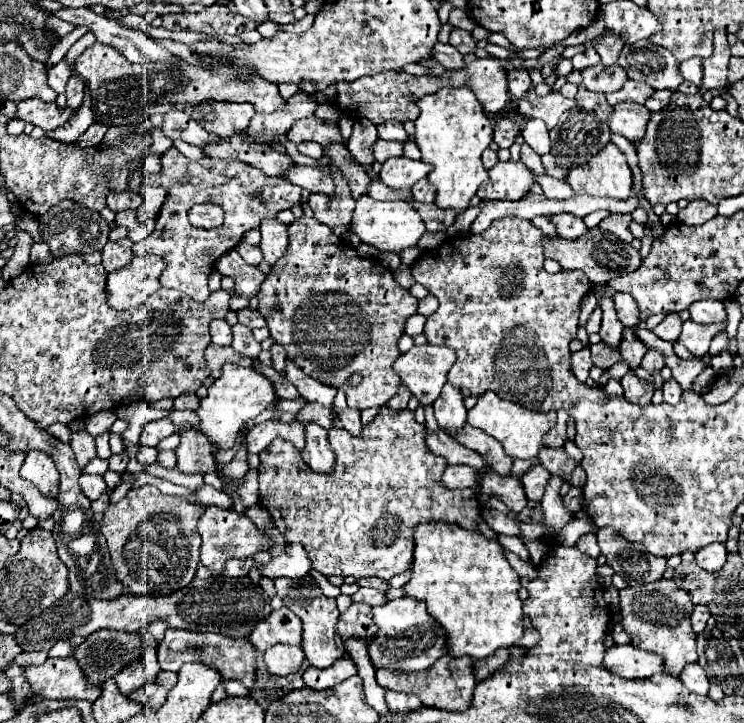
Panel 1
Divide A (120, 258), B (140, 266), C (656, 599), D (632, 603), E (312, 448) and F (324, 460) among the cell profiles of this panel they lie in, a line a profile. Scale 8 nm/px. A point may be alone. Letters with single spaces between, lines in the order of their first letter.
A
B
C D
E F

